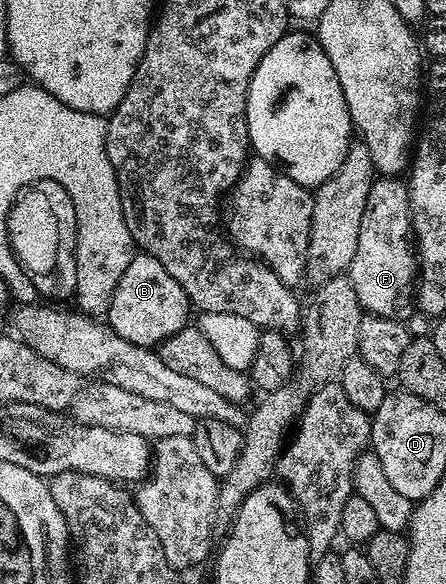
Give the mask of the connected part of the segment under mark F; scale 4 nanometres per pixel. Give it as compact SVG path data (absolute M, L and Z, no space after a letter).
M379 175L369 187L369 199L365 199L361 231L357 235L357 251L353 251L353 263L345 271L345 276L353 283L353 291L357 291L357 299L364 314L406 322L411 305L413 309L417 242L411 228L408 182L399 180L403 179Z

